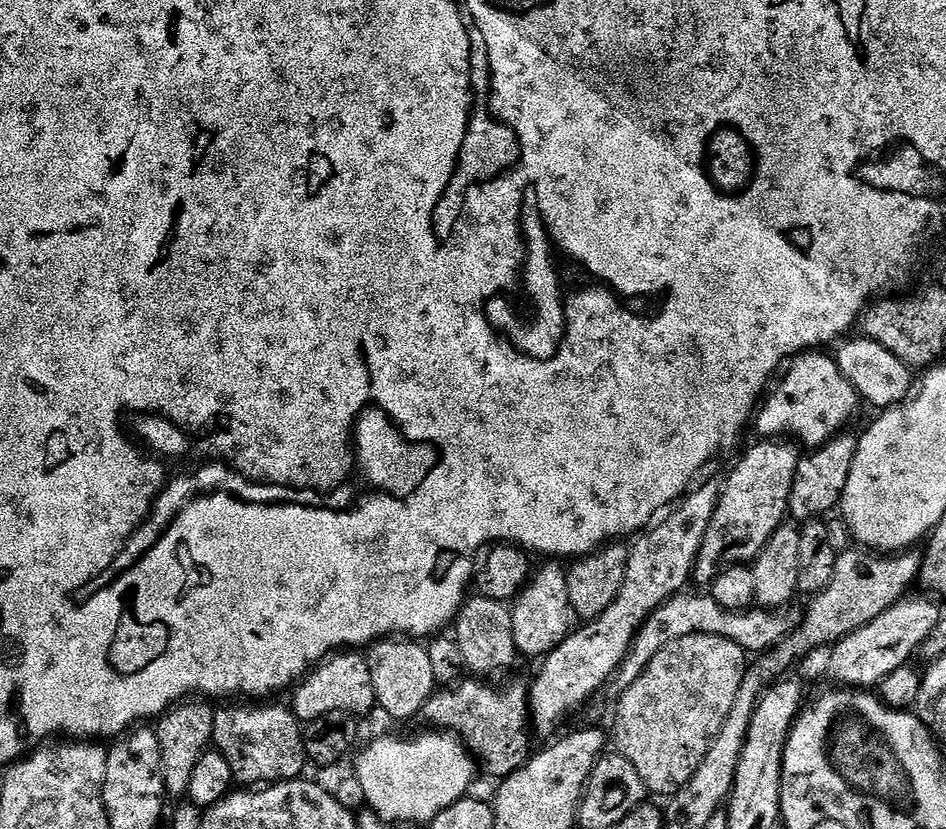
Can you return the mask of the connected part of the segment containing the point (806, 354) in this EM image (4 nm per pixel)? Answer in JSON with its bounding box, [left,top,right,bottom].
[770,350,860,450]

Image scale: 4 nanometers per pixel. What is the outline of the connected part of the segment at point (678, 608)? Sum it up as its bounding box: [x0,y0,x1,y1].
[606,592,800,698]

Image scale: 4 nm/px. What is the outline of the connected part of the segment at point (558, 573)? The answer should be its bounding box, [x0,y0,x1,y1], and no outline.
[510,561,571,652]

